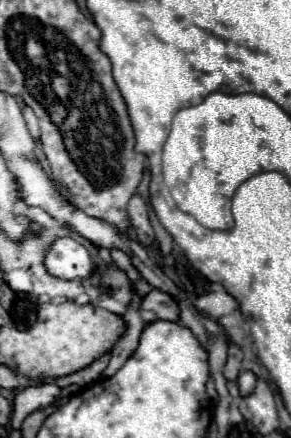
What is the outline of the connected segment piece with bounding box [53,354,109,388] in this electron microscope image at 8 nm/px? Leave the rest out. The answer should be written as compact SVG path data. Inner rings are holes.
M109 354L101 356L99 360L95 360L91 366L75 372L75 374L69 374L69 376L61 376L61 378L55 378L53 382L59 386L59 388L65 388L69 384L77 384L77 386L87 386L87 384L93 384L101 372L105 370L105 366L109 364Z

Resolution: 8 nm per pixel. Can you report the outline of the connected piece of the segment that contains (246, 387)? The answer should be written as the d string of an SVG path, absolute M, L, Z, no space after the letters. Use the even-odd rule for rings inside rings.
M243 370L243 372L239 374L239 378L237 378L241 396L249 396L249 394L253 392L253 388L255 388L255 382L257 382L257 376L255 376L253 372L249 372L249 370Z

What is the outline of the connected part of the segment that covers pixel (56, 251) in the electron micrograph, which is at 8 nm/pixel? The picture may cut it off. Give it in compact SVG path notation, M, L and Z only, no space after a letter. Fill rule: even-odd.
M57 238L45 252L45 268L49 274L67 280L85 280L95 270L95 258L73 238Z

